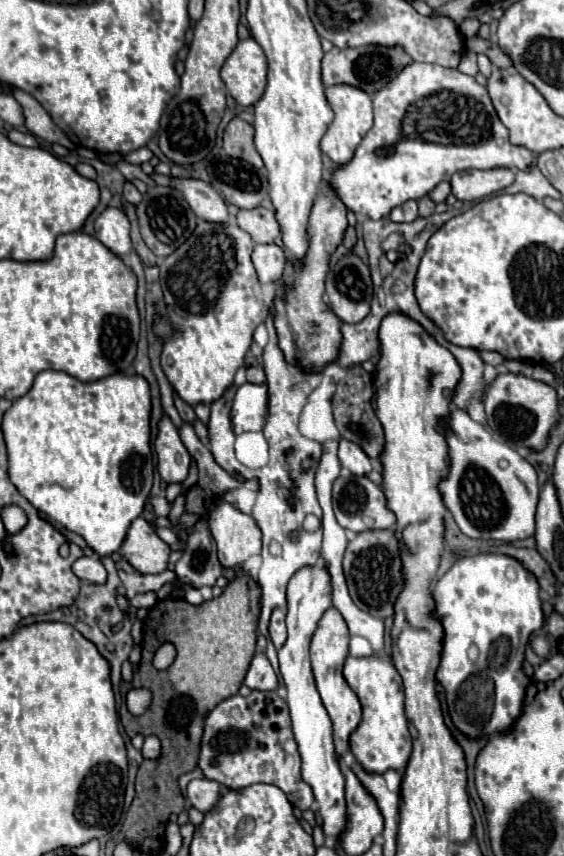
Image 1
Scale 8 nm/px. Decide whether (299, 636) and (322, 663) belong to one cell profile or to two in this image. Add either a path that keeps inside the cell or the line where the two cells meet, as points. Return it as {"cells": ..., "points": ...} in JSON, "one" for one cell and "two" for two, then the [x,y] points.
{"cells":"two","points":[[332,605],[319,620],[317,629],[313,634],[310,643],[310,661],[317,690],[331,717],[334,742]]}

